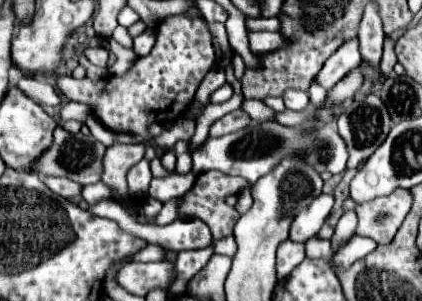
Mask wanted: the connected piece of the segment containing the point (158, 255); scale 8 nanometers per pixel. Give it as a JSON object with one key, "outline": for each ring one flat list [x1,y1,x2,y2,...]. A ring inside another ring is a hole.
{"outline":[[148,245,144,247,140,253,136,253,136,257,132,257,130,261,138,261,138,263,148,263,148,261,160,261,164,257,164,249,160,245]]}

